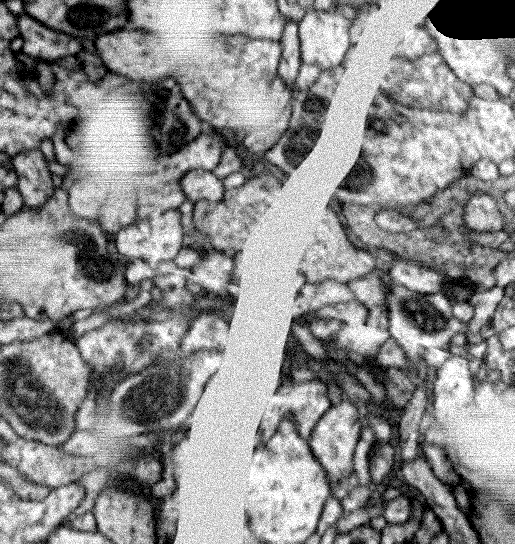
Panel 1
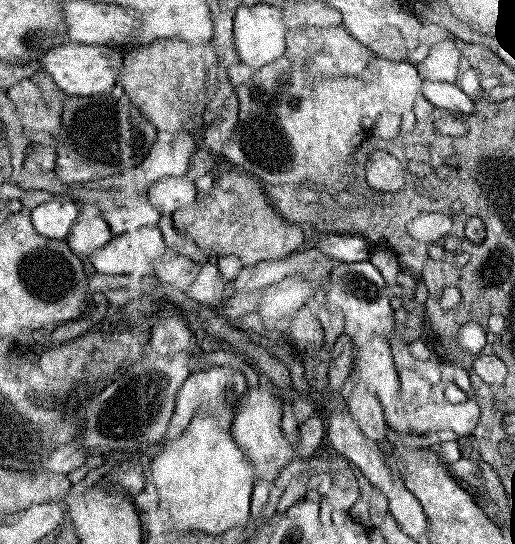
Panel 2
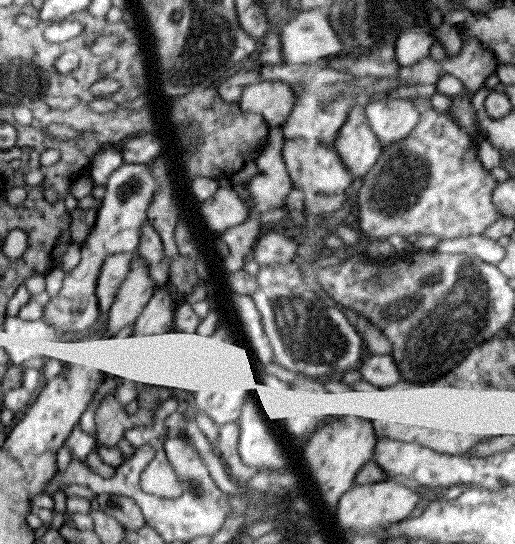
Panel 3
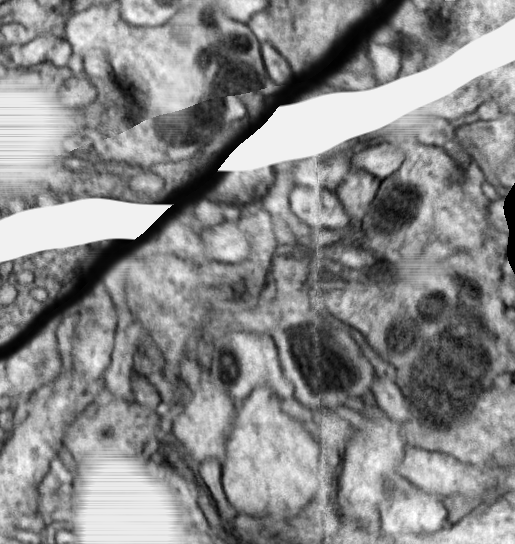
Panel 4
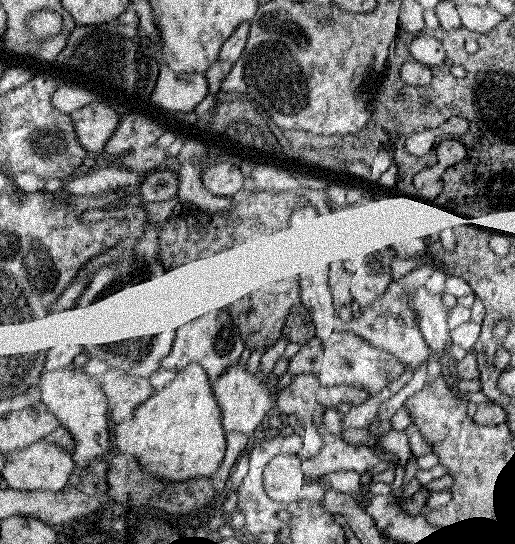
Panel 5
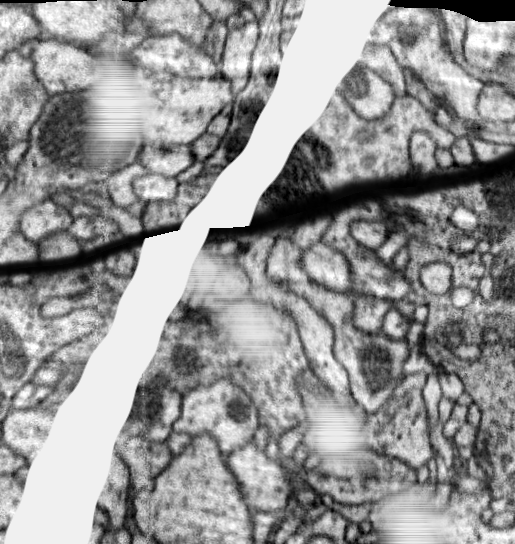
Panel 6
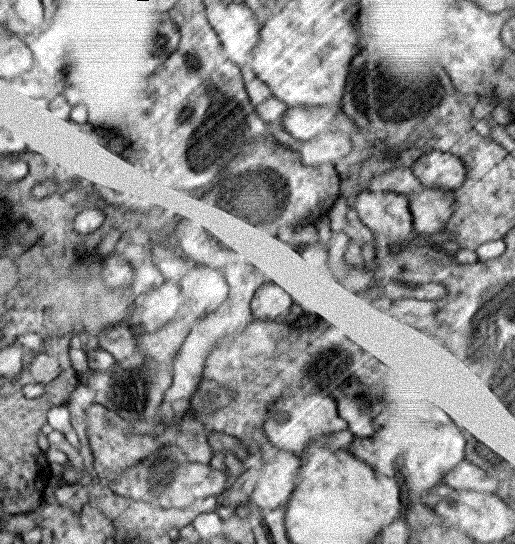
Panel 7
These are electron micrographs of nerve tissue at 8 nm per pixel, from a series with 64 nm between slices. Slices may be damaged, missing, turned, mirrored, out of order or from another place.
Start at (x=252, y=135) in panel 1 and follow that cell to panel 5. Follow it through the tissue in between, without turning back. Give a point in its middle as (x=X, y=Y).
(x=235, y=44)

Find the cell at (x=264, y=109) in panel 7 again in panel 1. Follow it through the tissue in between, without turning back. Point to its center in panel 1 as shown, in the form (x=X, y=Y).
(x=231, y=161)

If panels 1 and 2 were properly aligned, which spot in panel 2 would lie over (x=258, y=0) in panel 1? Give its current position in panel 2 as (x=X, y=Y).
(x=187, y=0)

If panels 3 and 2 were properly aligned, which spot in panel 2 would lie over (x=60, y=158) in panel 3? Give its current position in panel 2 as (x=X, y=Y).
(x=426, y=254)

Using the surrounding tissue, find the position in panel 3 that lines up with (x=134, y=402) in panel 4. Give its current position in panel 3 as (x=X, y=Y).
(x=172, y=326)

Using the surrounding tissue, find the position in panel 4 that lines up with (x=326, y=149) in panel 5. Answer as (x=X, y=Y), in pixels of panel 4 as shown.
(x=134, y=179)

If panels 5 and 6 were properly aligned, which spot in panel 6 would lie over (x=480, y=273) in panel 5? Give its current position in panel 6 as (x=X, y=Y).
(x=472, y=366)

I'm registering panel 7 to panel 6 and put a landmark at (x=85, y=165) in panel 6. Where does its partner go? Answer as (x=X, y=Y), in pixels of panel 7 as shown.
(x=397, y=120)

